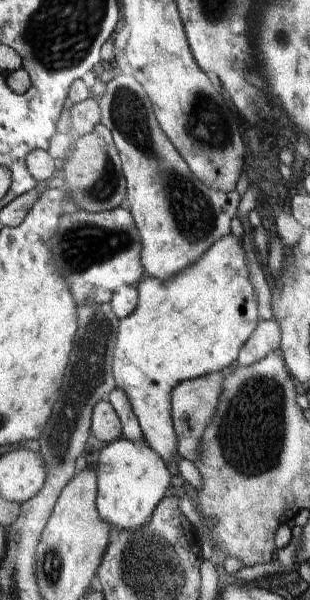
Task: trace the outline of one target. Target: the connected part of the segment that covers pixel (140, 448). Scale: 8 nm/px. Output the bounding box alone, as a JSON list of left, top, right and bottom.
[94,437,171,531]

